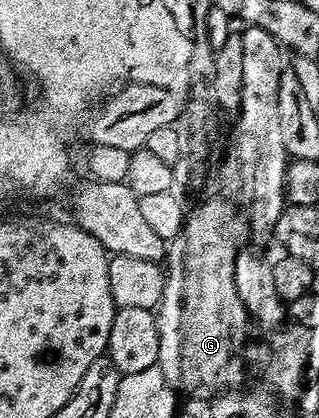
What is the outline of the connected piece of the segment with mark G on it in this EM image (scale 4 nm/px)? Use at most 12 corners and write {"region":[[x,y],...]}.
{"region":[[241,33],[227,194],[165,250],[161,376],[183,396],[242,387],[247,225],[285,209],[284,47]]}

